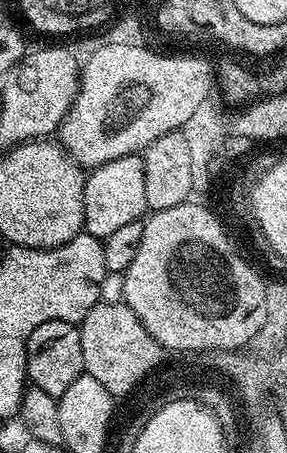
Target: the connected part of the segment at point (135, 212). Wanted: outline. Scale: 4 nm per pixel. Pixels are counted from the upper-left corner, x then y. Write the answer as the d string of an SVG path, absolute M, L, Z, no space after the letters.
M139 153L122 155L122 159L110 159L97 169L91 170L84 178L82 207L84 208L83 232L101 239L110 236L113 231L118 231L125 223L141 220L149 212L146 203L143 156Z

